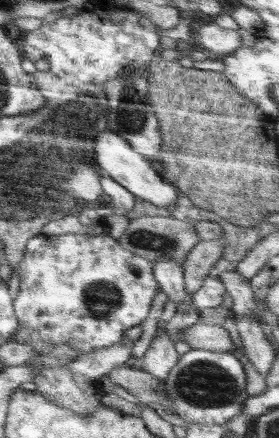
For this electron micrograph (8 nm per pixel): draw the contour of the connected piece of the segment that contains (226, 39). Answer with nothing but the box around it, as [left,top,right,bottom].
[193,22,242,55]

